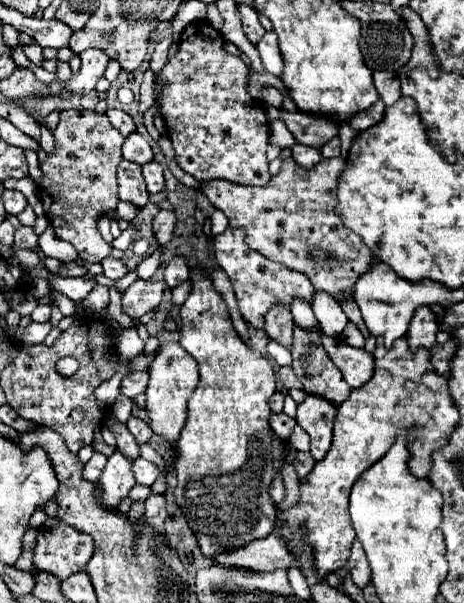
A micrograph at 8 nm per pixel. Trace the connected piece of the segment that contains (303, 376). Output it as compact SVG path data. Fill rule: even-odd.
M294 328L294 348L292 348L292 370L296 374L296 378L302 382L302 390L306 394L314 394L320 398L330 400L334 406L340 406L348 394L350 394L350 386L344 382L340 370L336 370L334 362L328 358L328 354L324 354L324 348L320 346L320 338L322 332L314 330L314 332L306 332L302 328Z

